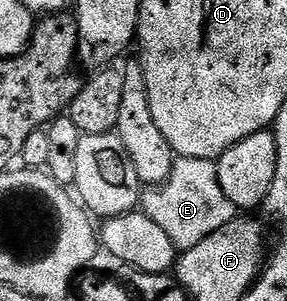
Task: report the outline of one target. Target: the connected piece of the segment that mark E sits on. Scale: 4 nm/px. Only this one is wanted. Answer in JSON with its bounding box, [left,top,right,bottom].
[141,156,237,253]

